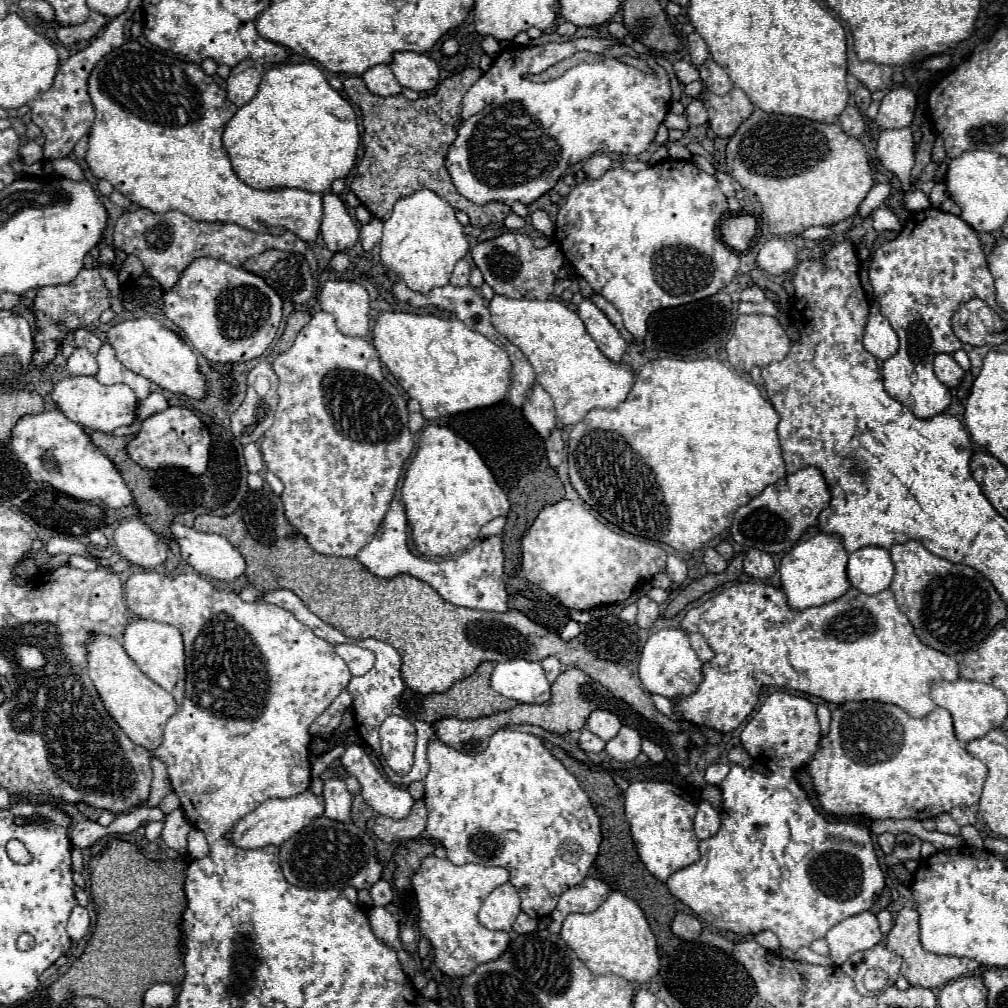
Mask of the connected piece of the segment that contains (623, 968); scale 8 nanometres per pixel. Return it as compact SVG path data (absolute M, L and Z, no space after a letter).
M612 891L594 913L568 915L562 923L560 937L594 975L614 973L634 983L646 983L660 969L656 939L642 909L620 891Z

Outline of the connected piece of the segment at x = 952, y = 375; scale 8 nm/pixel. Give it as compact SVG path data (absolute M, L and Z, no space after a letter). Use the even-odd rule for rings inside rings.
M942 353L942 355L938 355L938 357L934 359L934 373L936 373L936 377L938 377L946 387L950 387L950 389L958 387L958 383L960 383L962 377L964 377L964 371L962 371L960 365L954 361L954 357L952 357L952 355L946 355L946 353Z

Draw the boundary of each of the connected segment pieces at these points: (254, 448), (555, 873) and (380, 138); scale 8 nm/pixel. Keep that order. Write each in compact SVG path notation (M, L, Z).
M258 443L246 445L246 447L244 447L244 457L246 457L248 471L252 471L252 473L260 473L260 469L264 467L264 461L262 461L262 453L260 453Z
M500 729L496 731L488 743L486 750L480 753L466 753L464 751L456 751L448 745L444 745L438 737L432 737L428 743L428 761L430 761L430 771L426 777L426 795L424 795L424 803L428 809L428 839L438 841L446 853L448 859L454 865L464 865L464 863L478 863L478 865L500 865L504 869L508 869L510 873L510 883L516 887L520 899L522 899L522 911L534 919L549 916L558 899L560 893L564 893L566 889L578 885L586 875L588 869L592 867L596 855L598 855L598 847L602 841L602 833L600 833L600 817L596 815L588 795L584 793L584 789L580 787L580 783L576 781L574 775L570 775L564 765L544 747L544 741L536 735L528 735L520 731L512 731L512 729Z
M464 69L442 81L434 93L428 93L416 101L408 101L404 95L378 97L368 91L362 77L346 77L344 91L362 111L362 145L364 157L356 165L350 181L350 191L362 201L362 205L378 219L386 221L392 213L394 203L420 187L428 187L448 201L454 209L464 211L470 217L472 227L486 227L490 223L500 223L510 215L510 205L492 201L486 205L474 205L462 197L446 169L448 147L456 139L456 125L462 109L462 99L466 91L480 79L480 69Z

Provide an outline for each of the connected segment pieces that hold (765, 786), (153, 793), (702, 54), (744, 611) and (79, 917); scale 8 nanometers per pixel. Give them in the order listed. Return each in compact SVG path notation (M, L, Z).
M786 691L772 693L746 723L740 741L752 759L766 763L770 774L762 775L754 769L732 765L728 777L720 783L724 797L720 831L714 837L700 841L700 859L694 865L676 871L666 885L674 897L716 929L738 935L754 935L770 929L778 935L784 949L798 951L816 939L822 939L828 929L846 917L868 911L884 889L884 873L874 853L870 829L848 821L828 821L814 809L794 777L806 761L812 761L812 753L816 753L820 743L820 723L814 703Z
M152 759L152 771L154 771L154 779L152 779L152 787L150 787L150 797L146 801L148 807L156 807L170 791L170 781L168 781L168 773L166 773L166 767L160 759Z
M698 33L688 35L688 51L690 51L690 61L696 67L700 67L708 59L708 47L706 47L704 39Z
M758 581L758 583L736 583L724 588L724 591L716 593L714 597L710 597L708 601L704 601L702 605L698 607L692 607L686 617L682 619L682 629L692 629L696 633L702 633L706 637L706 641L710 643L710 647L714 649L716 657L708 663L704 663L704 681L700 683L698 691L688 695L688 697L682 697L678 699L678 705L672 705L668 699L660 697L660 695L652 695L654 699L654 705L670 719L686 719L698 727L710 727L710 729L716 729L720 733L726 733L726 731L734 731L742 721L746 721L746 717L752 713L752 709L756 707L760 691L764 685L774 685L774 687L782 687L782 689L792 689L792 691L802 691L802 693L810 693L810 695L816 695L816 697L822 697L824 701L828 703L836 703L836 705L842 705L842 703L848 703L848 701L882 701L882 703L892 703L892 705L898 705L902 707L908 715L912 717L926 717L932 709L936 709L936 703L930 699L930 687L932 683L936 681L956 681L958 679L958 663L946 655L946 653L940 653L936 649L930 649L926 647L914 633L908 617L896 607L894 603L894 593L890 589L884 589L882 593L878 595L864 595L860 593L858 589L850 587L846 595L842 595L840 599L836 601L830 601L826 605L820 605L820 607L808 607L804 611L798 611L798 609L790 609L790 605L786 603L786 595L780 587L774 587L770 583L764 583L764 581Z
M74 907L72 909L72 915L68 919L68 925L66 925L66 931L70 935L72 941L80 941L86 933L88 933L88 927L90 927L90 917L88 917L88 911L84 907Z

